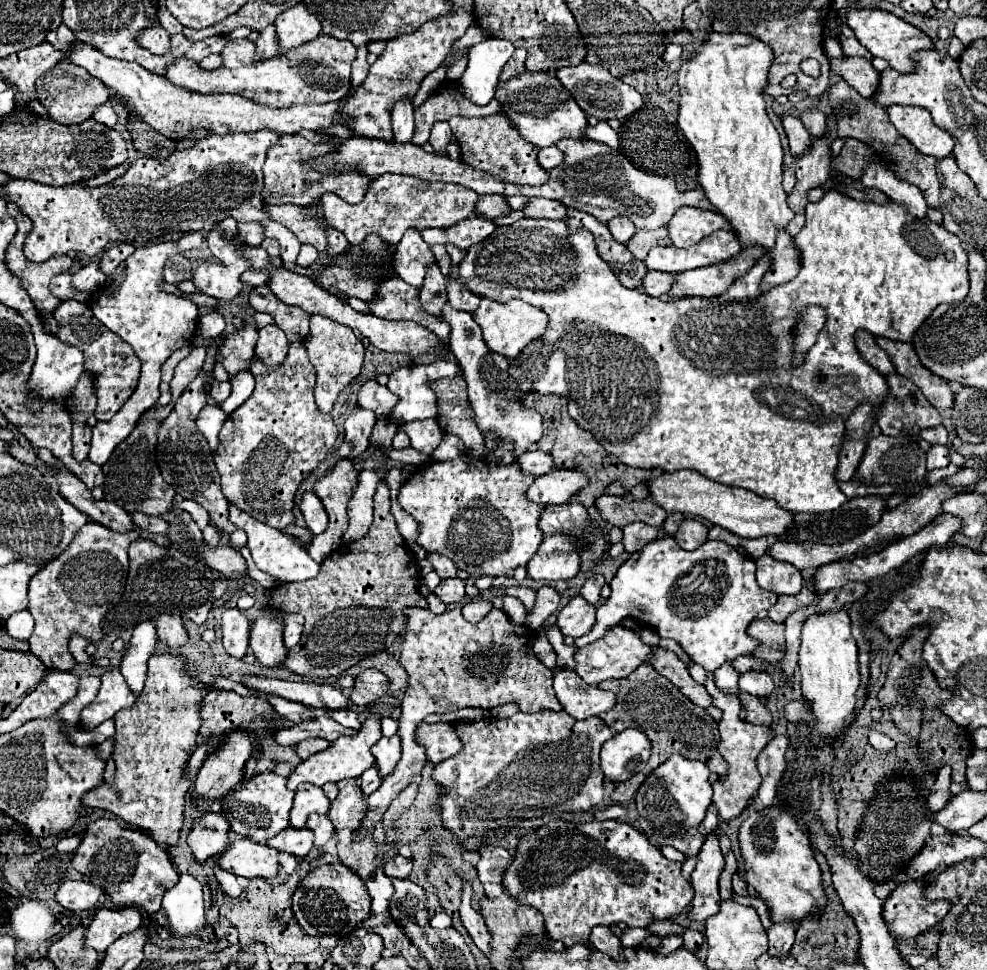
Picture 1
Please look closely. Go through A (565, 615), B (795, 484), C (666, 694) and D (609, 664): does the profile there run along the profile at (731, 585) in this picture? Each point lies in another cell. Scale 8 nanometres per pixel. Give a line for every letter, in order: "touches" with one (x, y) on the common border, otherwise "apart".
A: touches (592, 626)
B: apart
C: apart
D: touches (599, 637)

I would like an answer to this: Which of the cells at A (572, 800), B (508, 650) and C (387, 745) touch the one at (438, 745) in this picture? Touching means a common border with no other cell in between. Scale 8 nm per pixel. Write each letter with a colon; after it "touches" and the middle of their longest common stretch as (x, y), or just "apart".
A: touches (462, 744)
B: touches (420, 742)
C: apart

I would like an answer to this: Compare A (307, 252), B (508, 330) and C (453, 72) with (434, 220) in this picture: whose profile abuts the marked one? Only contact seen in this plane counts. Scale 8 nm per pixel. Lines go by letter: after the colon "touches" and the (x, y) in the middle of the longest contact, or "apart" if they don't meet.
A: apart
B: apart
C: apart

